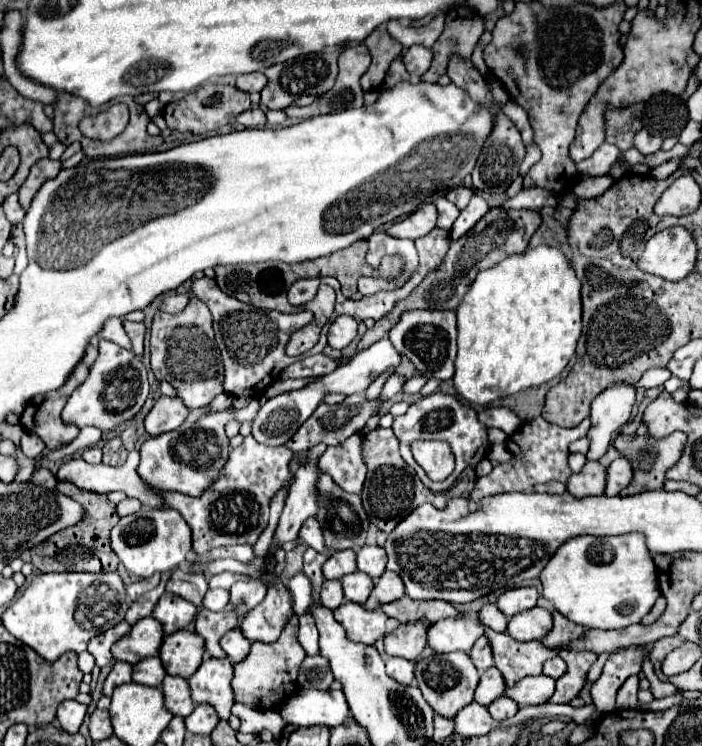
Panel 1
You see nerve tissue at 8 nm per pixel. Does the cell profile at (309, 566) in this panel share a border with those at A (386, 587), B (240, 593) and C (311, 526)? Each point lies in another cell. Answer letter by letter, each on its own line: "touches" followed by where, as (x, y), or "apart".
A: apart
B: apart
C: touches (318, 551)

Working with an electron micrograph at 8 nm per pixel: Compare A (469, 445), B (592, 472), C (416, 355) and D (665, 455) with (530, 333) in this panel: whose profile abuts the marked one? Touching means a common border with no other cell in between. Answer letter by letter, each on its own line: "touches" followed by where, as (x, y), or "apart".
A: touches (465, 401)
B: apart
C: touches (457, 344)
D: apart

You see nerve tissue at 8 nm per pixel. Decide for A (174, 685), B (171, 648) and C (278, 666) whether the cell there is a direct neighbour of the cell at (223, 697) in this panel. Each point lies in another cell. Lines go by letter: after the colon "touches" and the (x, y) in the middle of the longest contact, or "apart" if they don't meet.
A: touches (190, 692)
B: touches (198, 666)
C: touches (231, 682)

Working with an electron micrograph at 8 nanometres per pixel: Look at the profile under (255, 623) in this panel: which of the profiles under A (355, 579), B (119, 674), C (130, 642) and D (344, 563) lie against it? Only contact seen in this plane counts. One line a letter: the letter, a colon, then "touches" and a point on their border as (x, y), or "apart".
A: apart
B: apart
C: apart
D: apart

